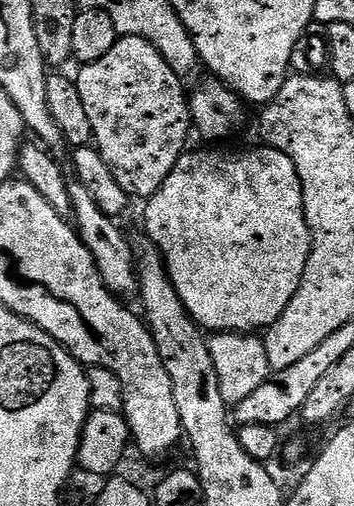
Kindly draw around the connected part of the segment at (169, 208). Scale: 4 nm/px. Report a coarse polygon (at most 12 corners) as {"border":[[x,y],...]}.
{"border":[[273,146],[183,152],[149,241],[206,332],[262,332],[310,255]]}

